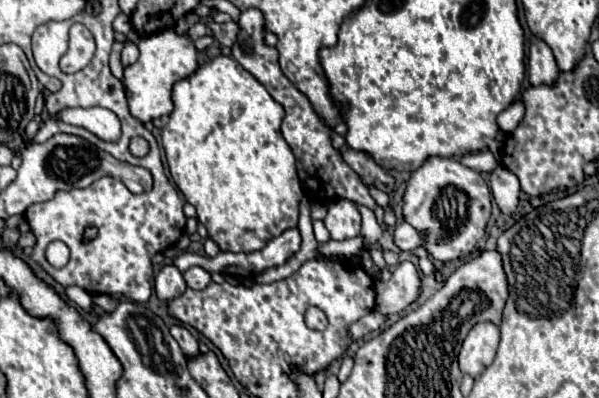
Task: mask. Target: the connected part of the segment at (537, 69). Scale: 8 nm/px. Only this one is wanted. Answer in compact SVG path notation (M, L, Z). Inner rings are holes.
M536 36L530 42L528 52L528 64L530 64L530 84L554 84L558 78L558 66L554 60L552 50L546 46L546 42L538 40Z

